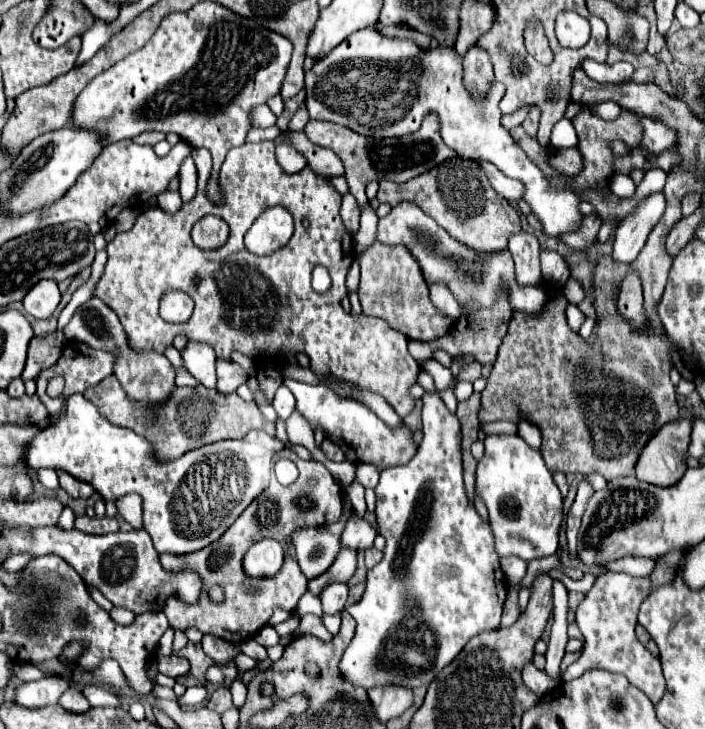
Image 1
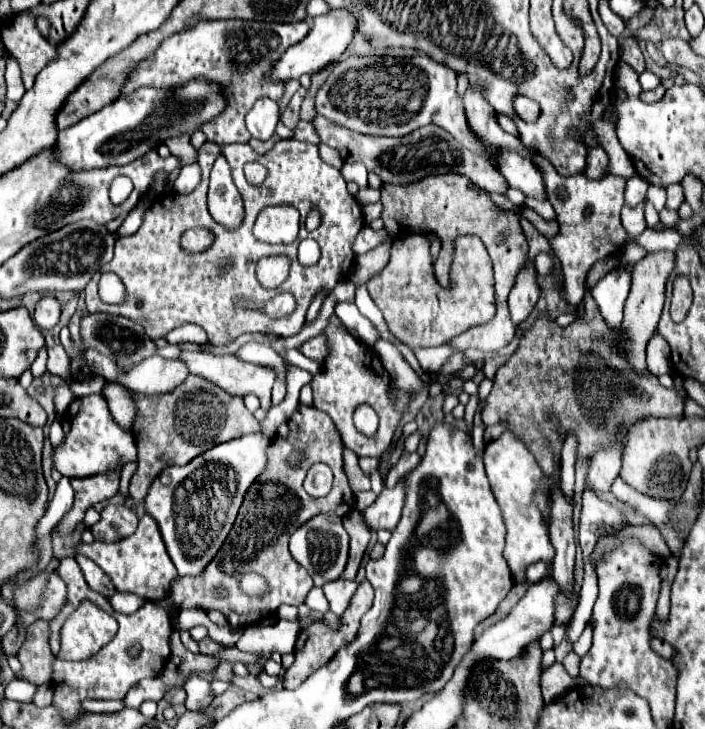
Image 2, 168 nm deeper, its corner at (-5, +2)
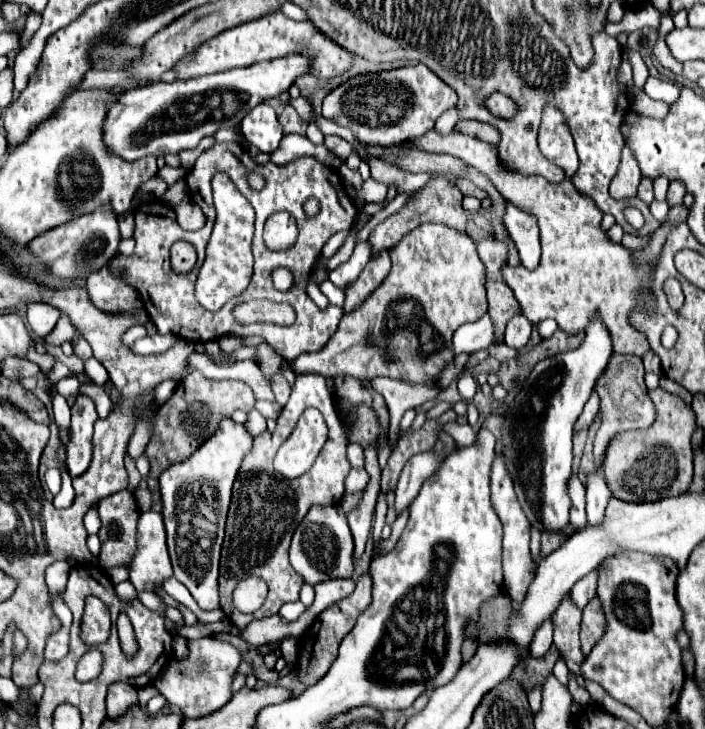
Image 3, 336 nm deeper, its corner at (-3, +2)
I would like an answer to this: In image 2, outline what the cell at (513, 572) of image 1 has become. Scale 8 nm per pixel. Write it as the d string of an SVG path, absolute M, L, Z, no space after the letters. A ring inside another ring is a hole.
M544 561L534 563L534 565L530 565L530 569L526 569L526 577L530 583L536 583L548 573L548 569L550 569L550 563L544 563Z

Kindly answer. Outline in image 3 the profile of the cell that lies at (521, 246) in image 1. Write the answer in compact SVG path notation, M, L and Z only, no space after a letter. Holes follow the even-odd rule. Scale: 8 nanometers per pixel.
M518 313L518 317L512 317L512 321L508 321L506 325L504 343L520 349L530 339L530 331L532 331L532 323L528 321L528 317L524 317L524 313Z

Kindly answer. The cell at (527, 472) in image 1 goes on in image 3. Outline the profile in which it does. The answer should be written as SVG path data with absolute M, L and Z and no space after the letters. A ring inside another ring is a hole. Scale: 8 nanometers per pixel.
M496 453L494 463L492 463L492 473L490 473L490 491L492 491L492 505L496 515L500 517L502 525L504 525L504 543L502 543L502 569L504 569L504 587L508 591L508 595L512 597L512 601L516 605L522 603L532 579L534 579L534 561L530 557L530 521L524 515L518 499L516 499L516 491L514 491L514 483L512 477L504 465L504 455Z

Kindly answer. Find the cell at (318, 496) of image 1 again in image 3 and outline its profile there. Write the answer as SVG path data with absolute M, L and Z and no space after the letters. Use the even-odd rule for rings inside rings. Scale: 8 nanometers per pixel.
M304 375L296 377L296 383L292 387L290 401L284 405L274 433L264 431L254 439L254 449L246 455L238 479L234 483L232 491L232 503L228 511L228 523L226 523L226 539L222 545L222 559L220 559L220 577L218 577L218 589L220 589L220 607L224 615L228 617L230 611L238 611L232 603L234 587L252 575L262 577L268 583L268 597L266 603L250 613L252 619L268 617L280 611L280 607L288 601L298 601L298 593L304 585L304 577L300 577L290 561L288 561L288 545L292 539L294 529L300 525L300 521L306 517L312 505L338 505L344 495L344 479L350 473L350 463L346 459L346 445L348 439L344 435L344 429L334 413L332 407L332 393L326 389L326 381L320 375ZM316 407L328 425L328 441L322 447L314 467L296 477L286 479L284 475L276 473L272 467L272 459L278 451L278 447L290 437L296 421L302 415L302 409Z

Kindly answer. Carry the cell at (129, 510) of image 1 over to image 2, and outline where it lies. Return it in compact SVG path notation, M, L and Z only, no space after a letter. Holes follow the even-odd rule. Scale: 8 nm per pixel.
M188 375L172 393L134 393L134 401L138 405L138 421L134 421L132 429L138 445L138 469L130 479L130 495L134 501L142 501L146 497L148 487L166 465L186 465L218 443L260 431L258 421L246 409L242 397L230 395L194 375Z

